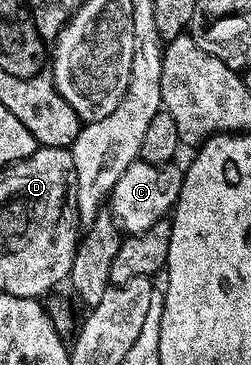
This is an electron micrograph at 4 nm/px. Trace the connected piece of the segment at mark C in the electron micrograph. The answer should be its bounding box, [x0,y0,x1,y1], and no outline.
[109,158,183,236]

